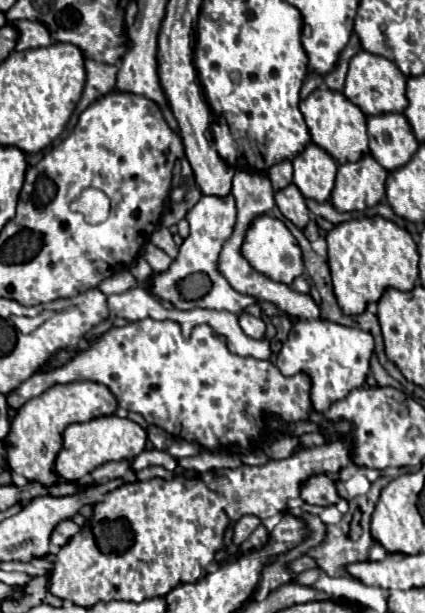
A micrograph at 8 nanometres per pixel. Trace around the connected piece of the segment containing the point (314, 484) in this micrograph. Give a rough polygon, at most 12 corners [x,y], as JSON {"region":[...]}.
{"region":[[327,474],[309,476],[301,484],[307,504],[339,502],[335,482]]}

